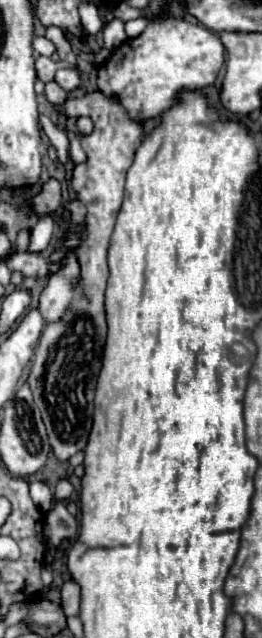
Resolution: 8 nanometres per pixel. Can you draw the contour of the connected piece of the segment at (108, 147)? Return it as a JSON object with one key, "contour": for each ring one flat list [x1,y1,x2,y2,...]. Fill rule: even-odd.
{"contour":[[100,89,84,93,82,99,66,99,64,103,54,105,54,109,66,117,88,115,94,121,94,131,90,135,80,137,82,149,86,151,88,159,74,167,70,183,74,191,72,199,82,201,86,205,86,229,80,239,80,245,76,247,76,259,80,263,80,281,74,287,70,309,58,321,46,323,28,375,28,385,34,393,34,403,42,413,52,451,58,461,68,461,74,453,86,447,92,429,96,373,100,373,102,367,100,357,106,341,106,251,124,197,124,175,132,165,138,145,142,143,144,125,128,115,118,95,106,95]]}

